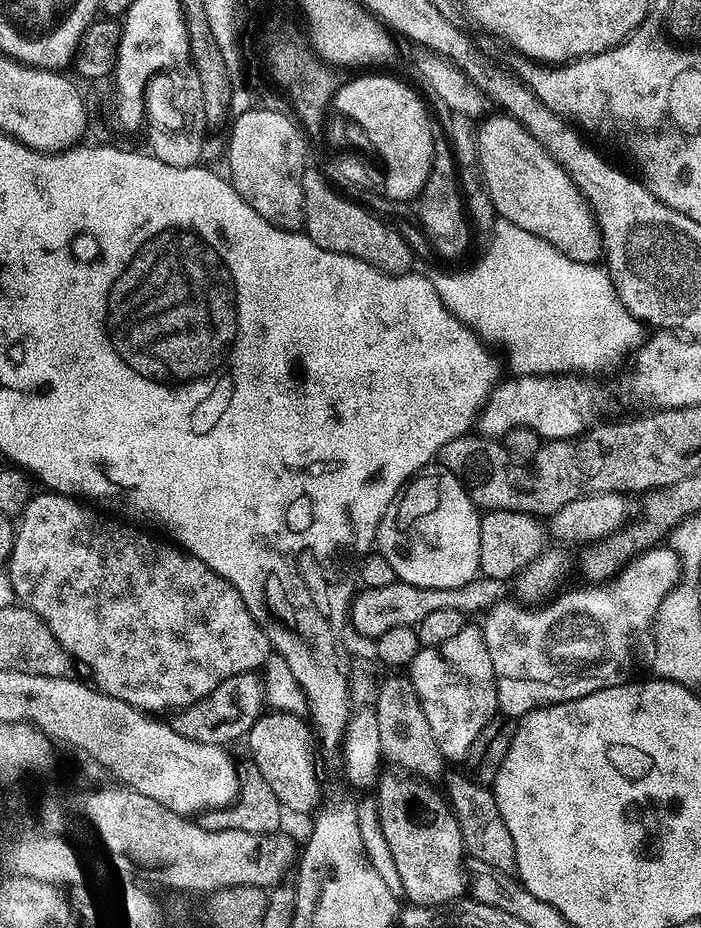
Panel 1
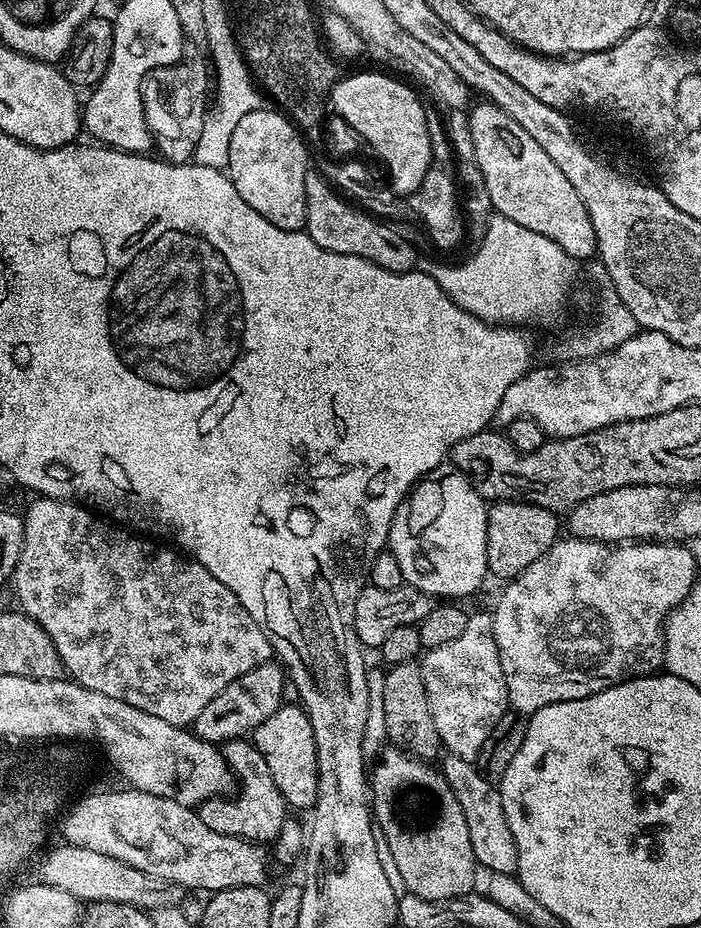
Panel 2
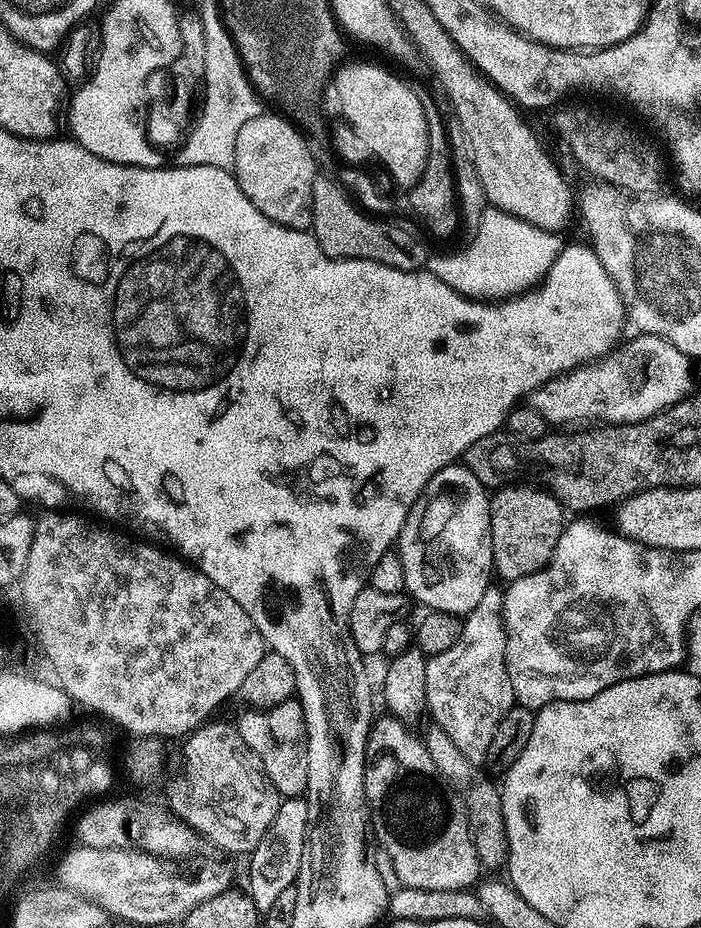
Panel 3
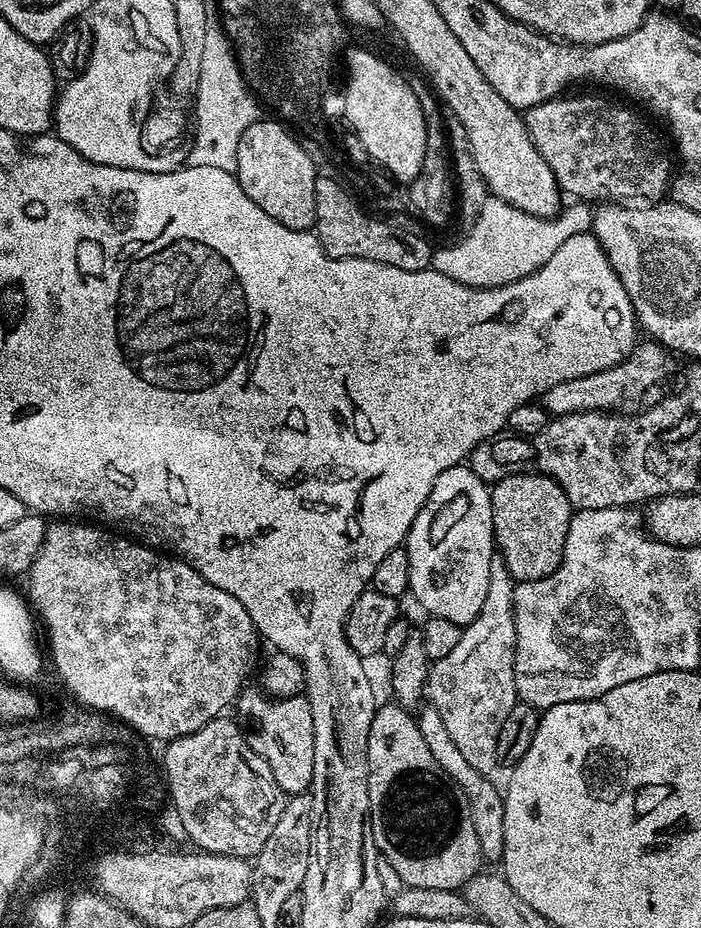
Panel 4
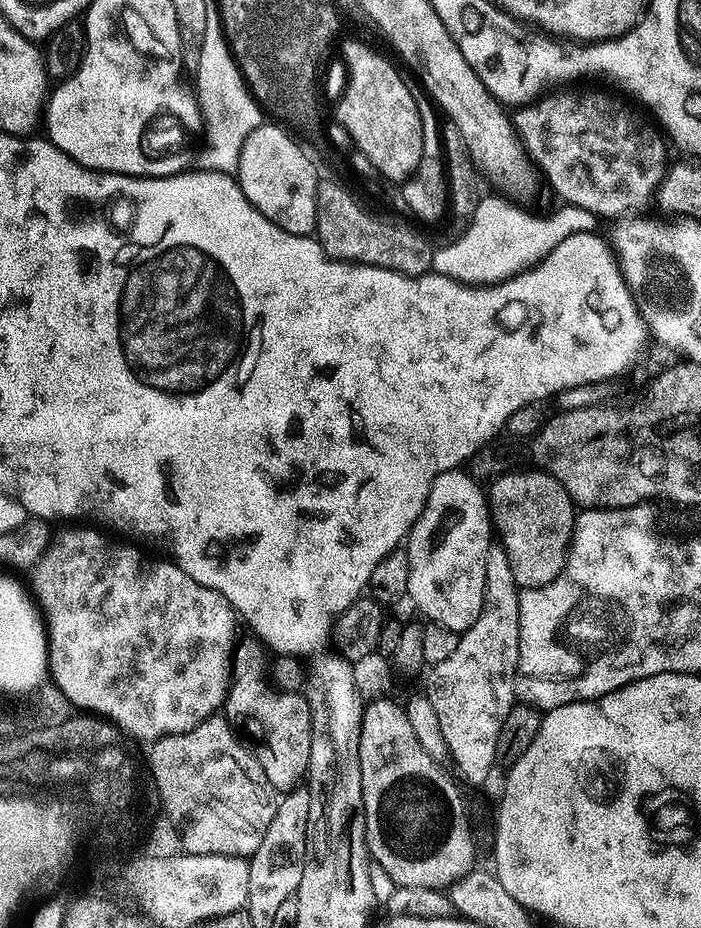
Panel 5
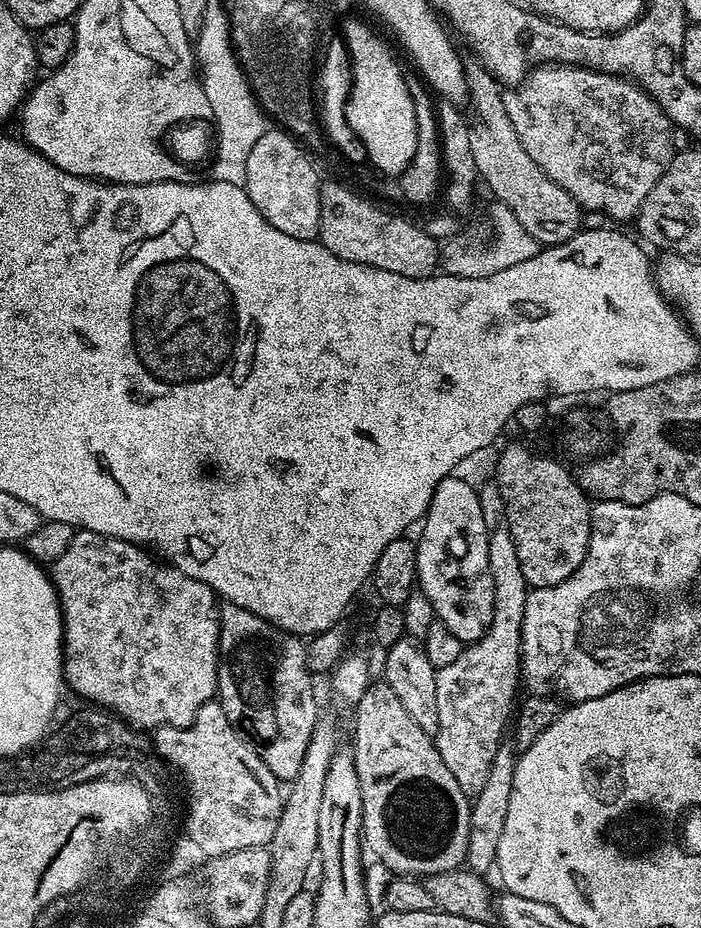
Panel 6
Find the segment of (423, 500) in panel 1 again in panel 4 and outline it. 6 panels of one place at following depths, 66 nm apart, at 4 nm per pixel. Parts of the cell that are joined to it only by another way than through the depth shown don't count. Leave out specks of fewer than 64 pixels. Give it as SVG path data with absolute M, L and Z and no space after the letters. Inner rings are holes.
M457 466L442 470L442 474L438 474L438 478L434 478L434 486L430 486L430 494L426 498L422 510L414 518L406 541L408 561L410 562L410 582L408 583L408 587L411 595L416 595L417 602L425 608L425 613L428 616L446 618L446 622L454 622L461 626L474 622L474 618L478 618L478 614L482 610L482 602L486 602L486 589L490 587L490 562L494 555L495 542L496 535L494 534L494 526L492 525L492 493L489 485L485 484L483 480L478 479L472 473L471 467L468 466Z

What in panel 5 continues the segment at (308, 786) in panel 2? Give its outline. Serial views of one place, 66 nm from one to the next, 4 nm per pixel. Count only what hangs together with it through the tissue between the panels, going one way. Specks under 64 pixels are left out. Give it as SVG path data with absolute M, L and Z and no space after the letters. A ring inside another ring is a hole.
M248 634L245 640L244 637L237 639L232 650L232 679L228 686L226 708L227 711L244 712L243 735L253 740L252 753L262 770L266 770L266 778L270 778L278 789L291 790L309 775L311 708L306 696L299 691L272 688L268 653L264 640L255 635Z

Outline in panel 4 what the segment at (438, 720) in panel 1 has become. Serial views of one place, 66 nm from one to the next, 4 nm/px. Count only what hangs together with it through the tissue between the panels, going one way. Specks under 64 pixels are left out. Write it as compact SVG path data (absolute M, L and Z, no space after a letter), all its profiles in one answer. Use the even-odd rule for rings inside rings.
M493 555L490 562L490 587L486 589L486 602L482 602L482 610L474 622L463 625L458 646L446 654L446 658L435 661L428 669L426 696L430 705L442 716L442 723L450 734L450 739L458 746L459 753L466 758L474 770L485 774L497 767L496 747L498 746L498 730L502 730L502 721L506 714L518 703L516 694L516 675L514 674L514 658L516 657L516 631L514 630L514 606L512 590L514 581L506 570L504 559Z

